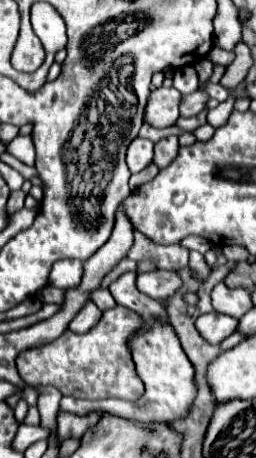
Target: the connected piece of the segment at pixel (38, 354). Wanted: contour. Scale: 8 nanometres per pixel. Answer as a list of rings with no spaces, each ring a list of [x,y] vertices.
[[[114,306],[102,314],[102,320],[86,334],[64,332],[60,340],[52,344],[28,348],[18,354],[16,368],[20,376],[30,384],[52,384],[64,396],[84,398],[84,400],[104,400],[104,398],[120,398],[134,402],[144,394],[144,384],[136,376],[136,368],[130,354],[130,338],[144,328],[144,320],[124,308]]]

